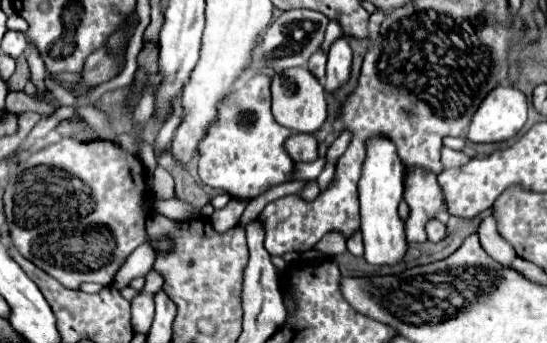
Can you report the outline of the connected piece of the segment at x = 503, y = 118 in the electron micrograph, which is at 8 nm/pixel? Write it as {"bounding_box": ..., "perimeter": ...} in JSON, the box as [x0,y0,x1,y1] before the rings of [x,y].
{"bounding_box":[467,87,527,143],"perimeter":[[[495,87],[475,111],[467,139],[497,143],[511,139],[527,121],[527,97],[515,87]]]}

